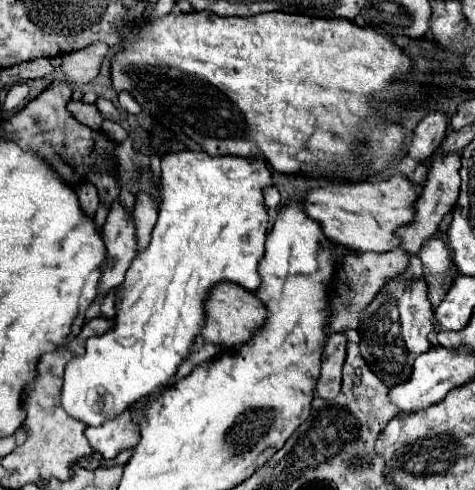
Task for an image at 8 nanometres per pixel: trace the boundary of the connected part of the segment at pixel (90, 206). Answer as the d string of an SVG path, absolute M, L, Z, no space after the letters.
M85 183L77 189L77 197L79 197L79 205L81 205L81 211L89 217L95 215L97 207L99 207L99 195L97 195L97 189L95 185L91 183Z

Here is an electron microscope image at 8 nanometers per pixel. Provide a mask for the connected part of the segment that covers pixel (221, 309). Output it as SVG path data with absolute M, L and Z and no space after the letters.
M223 281L211 287L211 293L207 295L205 325L201 329L201 337L227 351L227 349L233 349L233 345L247 343L247 339L251 339L251 335L263 325L263 321L265 321L263 303L259 303L259 299L253 293L245 291L241 285Z

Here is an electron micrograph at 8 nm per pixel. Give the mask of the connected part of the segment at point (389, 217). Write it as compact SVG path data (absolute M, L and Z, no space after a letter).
M397 173L381 181L353 181L341 185L329 185L327 189L313 189L305 195L305 209L311 219L319 221L323 233L343 247L355 247L355 251L387 253L401 245L395 235L397 227L409 225L415 217L415 201L423 187Z

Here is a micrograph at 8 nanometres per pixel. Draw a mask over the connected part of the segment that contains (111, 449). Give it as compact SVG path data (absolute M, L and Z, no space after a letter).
M129 409L115 419L107 419L99 427L89 427L85 433L91 447L105 459L113 459L119 451L133 449L139 443L139 427L131 421Z

